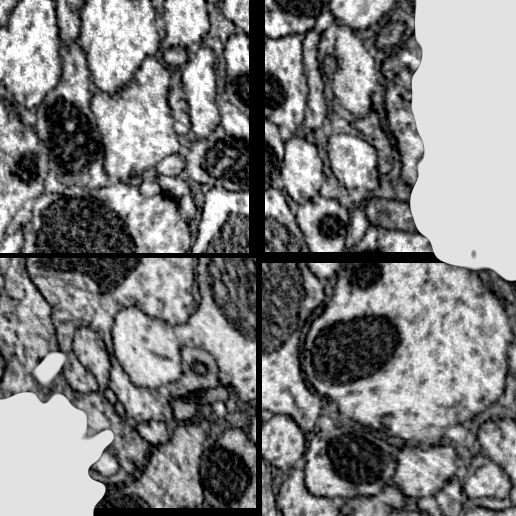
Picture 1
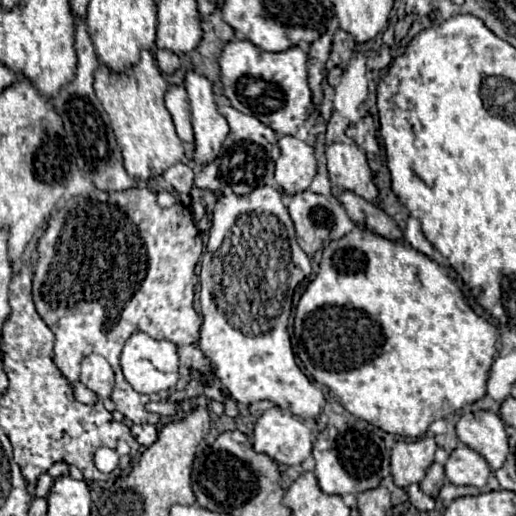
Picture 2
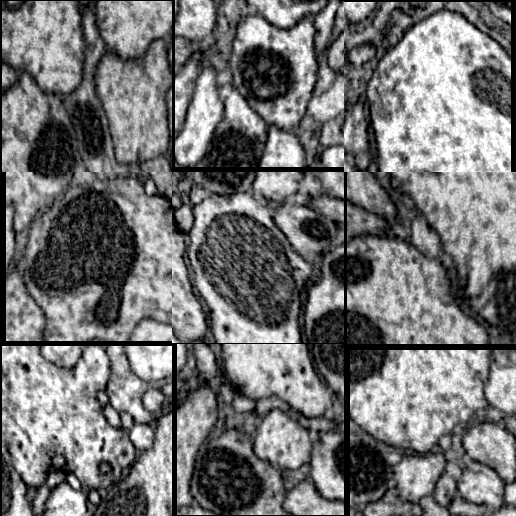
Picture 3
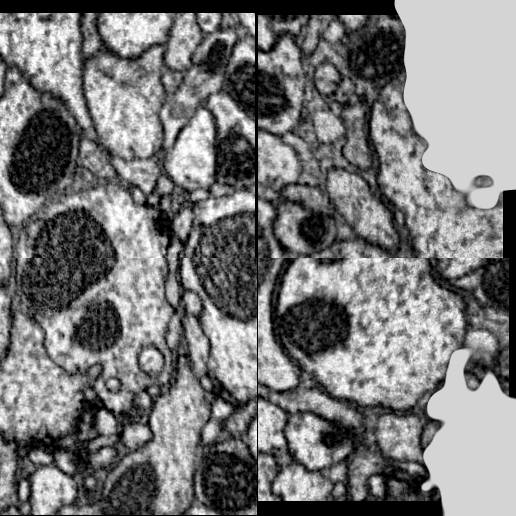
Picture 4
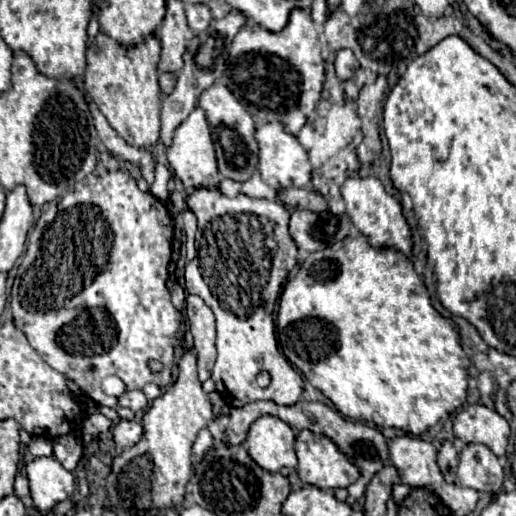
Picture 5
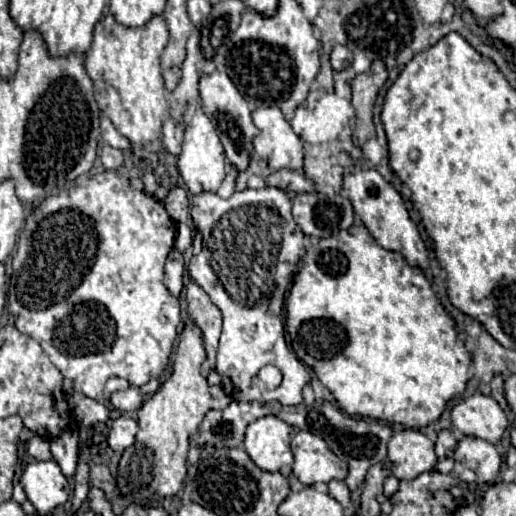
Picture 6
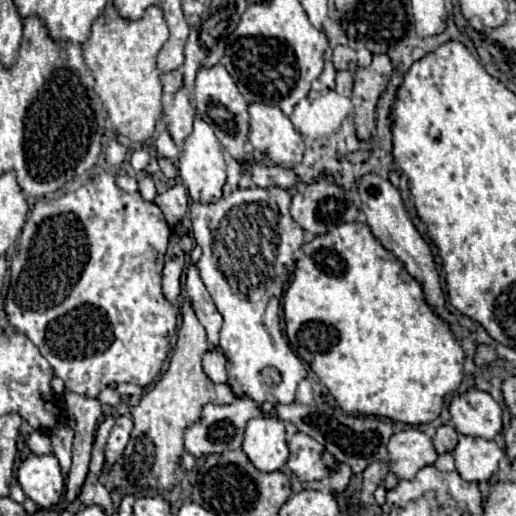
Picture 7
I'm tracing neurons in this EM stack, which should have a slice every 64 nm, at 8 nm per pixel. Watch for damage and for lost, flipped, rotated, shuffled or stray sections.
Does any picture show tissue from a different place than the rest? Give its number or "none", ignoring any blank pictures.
none

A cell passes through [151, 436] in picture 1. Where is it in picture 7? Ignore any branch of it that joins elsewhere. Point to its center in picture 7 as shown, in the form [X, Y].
[119, 439]

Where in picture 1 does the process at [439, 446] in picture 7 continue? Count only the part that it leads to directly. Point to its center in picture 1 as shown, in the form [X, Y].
[451, 500]

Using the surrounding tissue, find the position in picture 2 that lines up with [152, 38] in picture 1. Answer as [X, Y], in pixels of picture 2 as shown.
[148, 38]

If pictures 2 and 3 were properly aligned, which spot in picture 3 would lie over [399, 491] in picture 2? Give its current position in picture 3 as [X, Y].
[407, 508]

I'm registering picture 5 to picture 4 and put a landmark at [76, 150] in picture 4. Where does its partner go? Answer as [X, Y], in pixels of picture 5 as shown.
[90, 142]

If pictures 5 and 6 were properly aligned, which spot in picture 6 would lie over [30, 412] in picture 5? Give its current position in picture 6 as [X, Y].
[32, 415]

